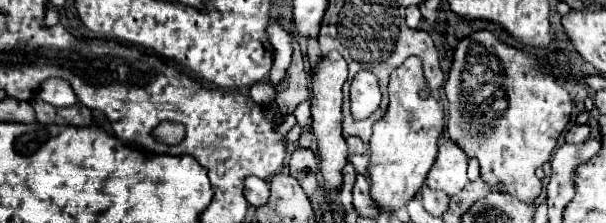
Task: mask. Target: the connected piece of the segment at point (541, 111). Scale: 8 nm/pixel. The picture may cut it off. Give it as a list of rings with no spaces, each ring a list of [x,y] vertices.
[[[477,31],[475,35],[457,43],[449,77],[443,89],[449,101],[449,139],[455,141],[467,157],[475,157],[479,161],[481,179],[487,185],[501,187],[503,193],[509,193],[519,201],[533,205],[541,195],[541,181],[537,179],[535,169],[551,159],[557,147],[557,139],[569,123],[569,115],[573,111],[571,97],[563,85],[559,85],[557,77],[539,71],[539,59],[535,55],[527,55],[525,51],[501,43],[491,31]]]

